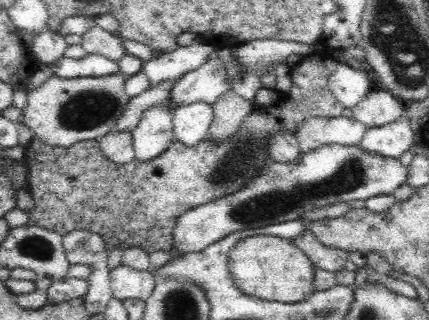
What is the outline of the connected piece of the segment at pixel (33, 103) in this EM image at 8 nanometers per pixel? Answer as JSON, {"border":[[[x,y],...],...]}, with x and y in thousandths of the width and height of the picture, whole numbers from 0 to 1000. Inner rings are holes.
{"border":[[[284,222],[242,241],[145,247],[117,238],[79,284],[63,291],[47,381],[75,406],[77,425],[131,459],[163,459],[177,441],[231,434],[266,397],[298,322],[298,297],[289,294],[291,241]]]}

